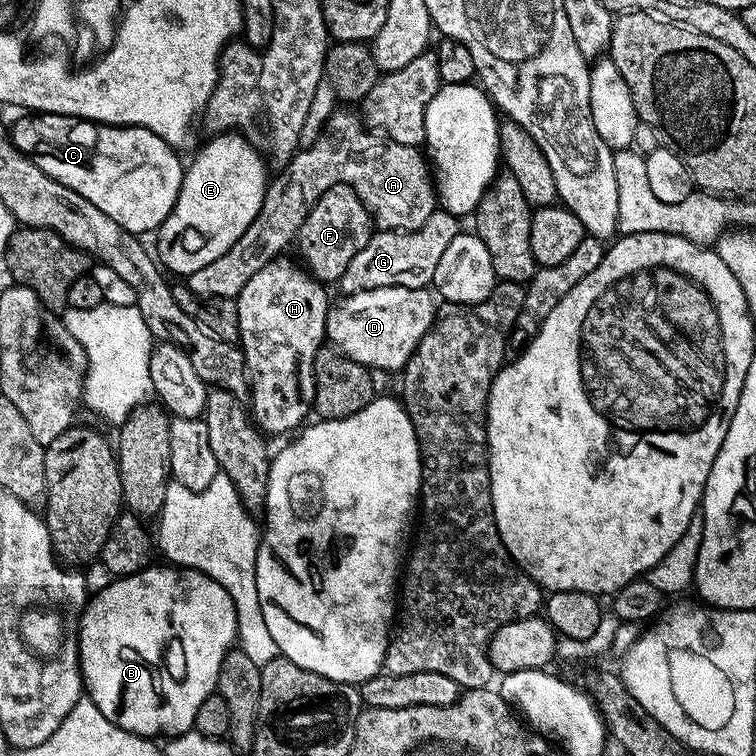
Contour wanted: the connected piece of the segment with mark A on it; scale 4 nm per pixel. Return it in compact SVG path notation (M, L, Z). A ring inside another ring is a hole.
M334 111L323 134L314 143L301 147L281 172L284 173L277 180L275 177L269 183L262 210L246 226L246 234L222 258L186 277L191 292L210 298L235 298L262 266L277 259L283 253L280 251L299 237L302 222L306 222L310 210L330 186L349 184L364 199L375 223L384 230L418 230L438 208L434 176L425 153L367 127L357 113L355 116L352 112Z

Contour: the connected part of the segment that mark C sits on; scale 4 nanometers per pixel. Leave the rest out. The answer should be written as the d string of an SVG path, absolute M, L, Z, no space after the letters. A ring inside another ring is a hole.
M32 112L17 116L20 117L10 124L10 135L17 150L30 157L34 166L42 170L42 174L50 174L50 178L74 190L74 194L82 194L86 202L98 206L107 217L118 222L119 226L137 234L152 234L159 229L170 210L174 210L174 202L178 202L178 190L182 190L186 164L185 161L180 161L181 153L158 138L154 130L146 130L142 126L97 124L94 120L53 112Z

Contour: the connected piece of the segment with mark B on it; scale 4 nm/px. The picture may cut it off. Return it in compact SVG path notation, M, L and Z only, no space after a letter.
M149 566L129 576L109 579L109 584L97 596L95 593L85 604L84 613L80 616L80 679L87 699L94 701L98 710L102 710L102 714L106 714L106 718L110 718L110 722L114 722L122 730L132 732L135 736L149 738L160 738L156 736L171 738L180 735L181 732L193 731L194 714L198 714L198 706L202 706L202 702L206 702L206 698L216 692L216 683L224 655L238 640L236 607L230 594L220 583L207 576L205 572L177 570L172 566L164 567L168 568Z

